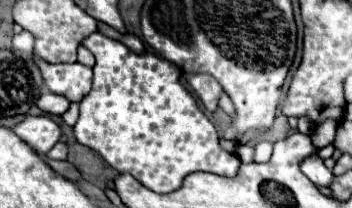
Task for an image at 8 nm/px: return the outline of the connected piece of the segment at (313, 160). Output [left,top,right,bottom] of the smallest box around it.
[300,155,332,187]

